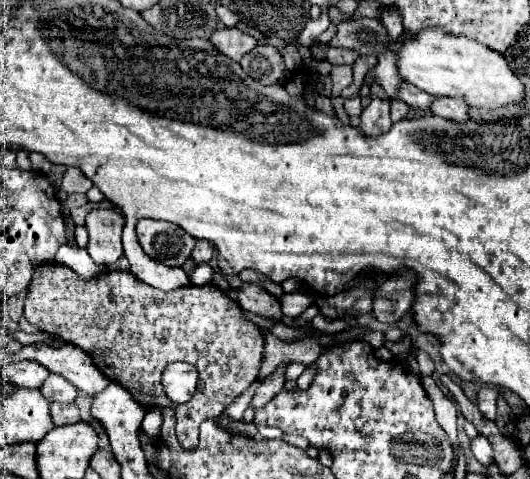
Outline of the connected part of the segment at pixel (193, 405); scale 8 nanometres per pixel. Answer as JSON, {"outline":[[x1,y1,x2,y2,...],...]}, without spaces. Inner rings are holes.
{"outline":[[55,262,39,264,33,272,33,278,27,288,25,298,25,320,37,326,43,332,49,332,61,338,67,344,79,346,85,350,93,364,105,374,111,382,123,384,125,390,143,406,143,408,167,408,171,400,163,392,161,374,171,362,189,362,199,372,199,382,193,398,177,406,177,436,179,444,185,450,197,448,199,442,199,424,207,418,217,418,241,392,245,392,259,374,263,362,263,332,243,316,243,310,219,288,205,286,185,286,171,292,153,288,137,280,131,272,103,272,95,278,83,278,71,268]]}

